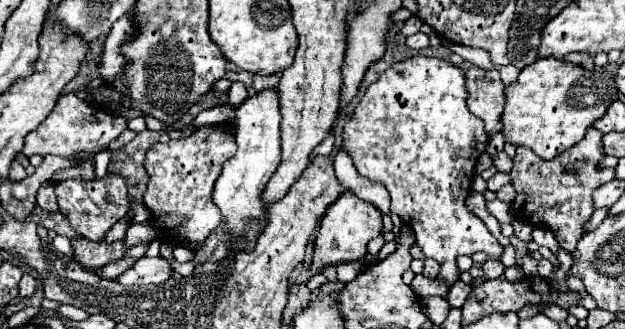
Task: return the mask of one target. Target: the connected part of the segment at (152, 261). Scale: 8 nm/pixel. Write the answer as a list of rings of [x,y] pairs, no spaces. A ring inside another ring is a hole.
[[[142,256],[116,280],[122,286],[148,286],[148,284],[160,284],[170,276],[172,276],[172,266],[168,260],[164,260],[162,256],[158,258]]]

